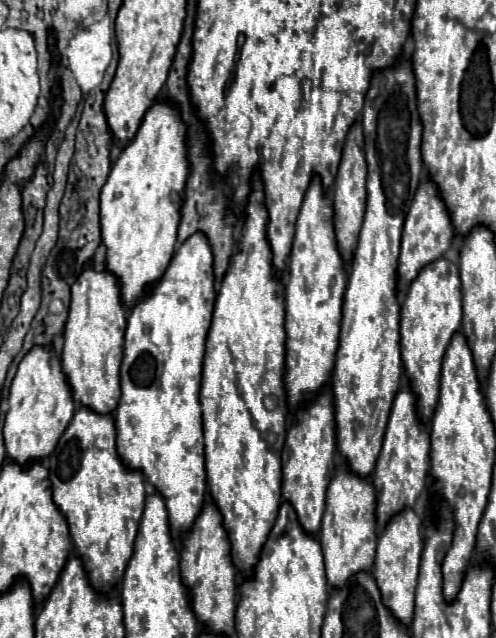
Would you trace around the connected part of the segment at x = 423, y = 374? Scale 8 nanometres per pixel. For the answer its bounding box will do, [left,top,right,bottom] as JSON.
[400,257,462,419]

